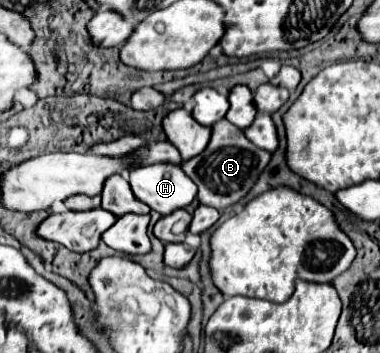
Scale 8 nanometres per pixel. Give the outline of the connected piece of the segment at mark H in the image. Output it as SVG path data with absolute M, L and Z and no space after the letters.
M148 164L130 172L130 186L138 200L162 216L186 208L196 198L196 184L174 164Z

